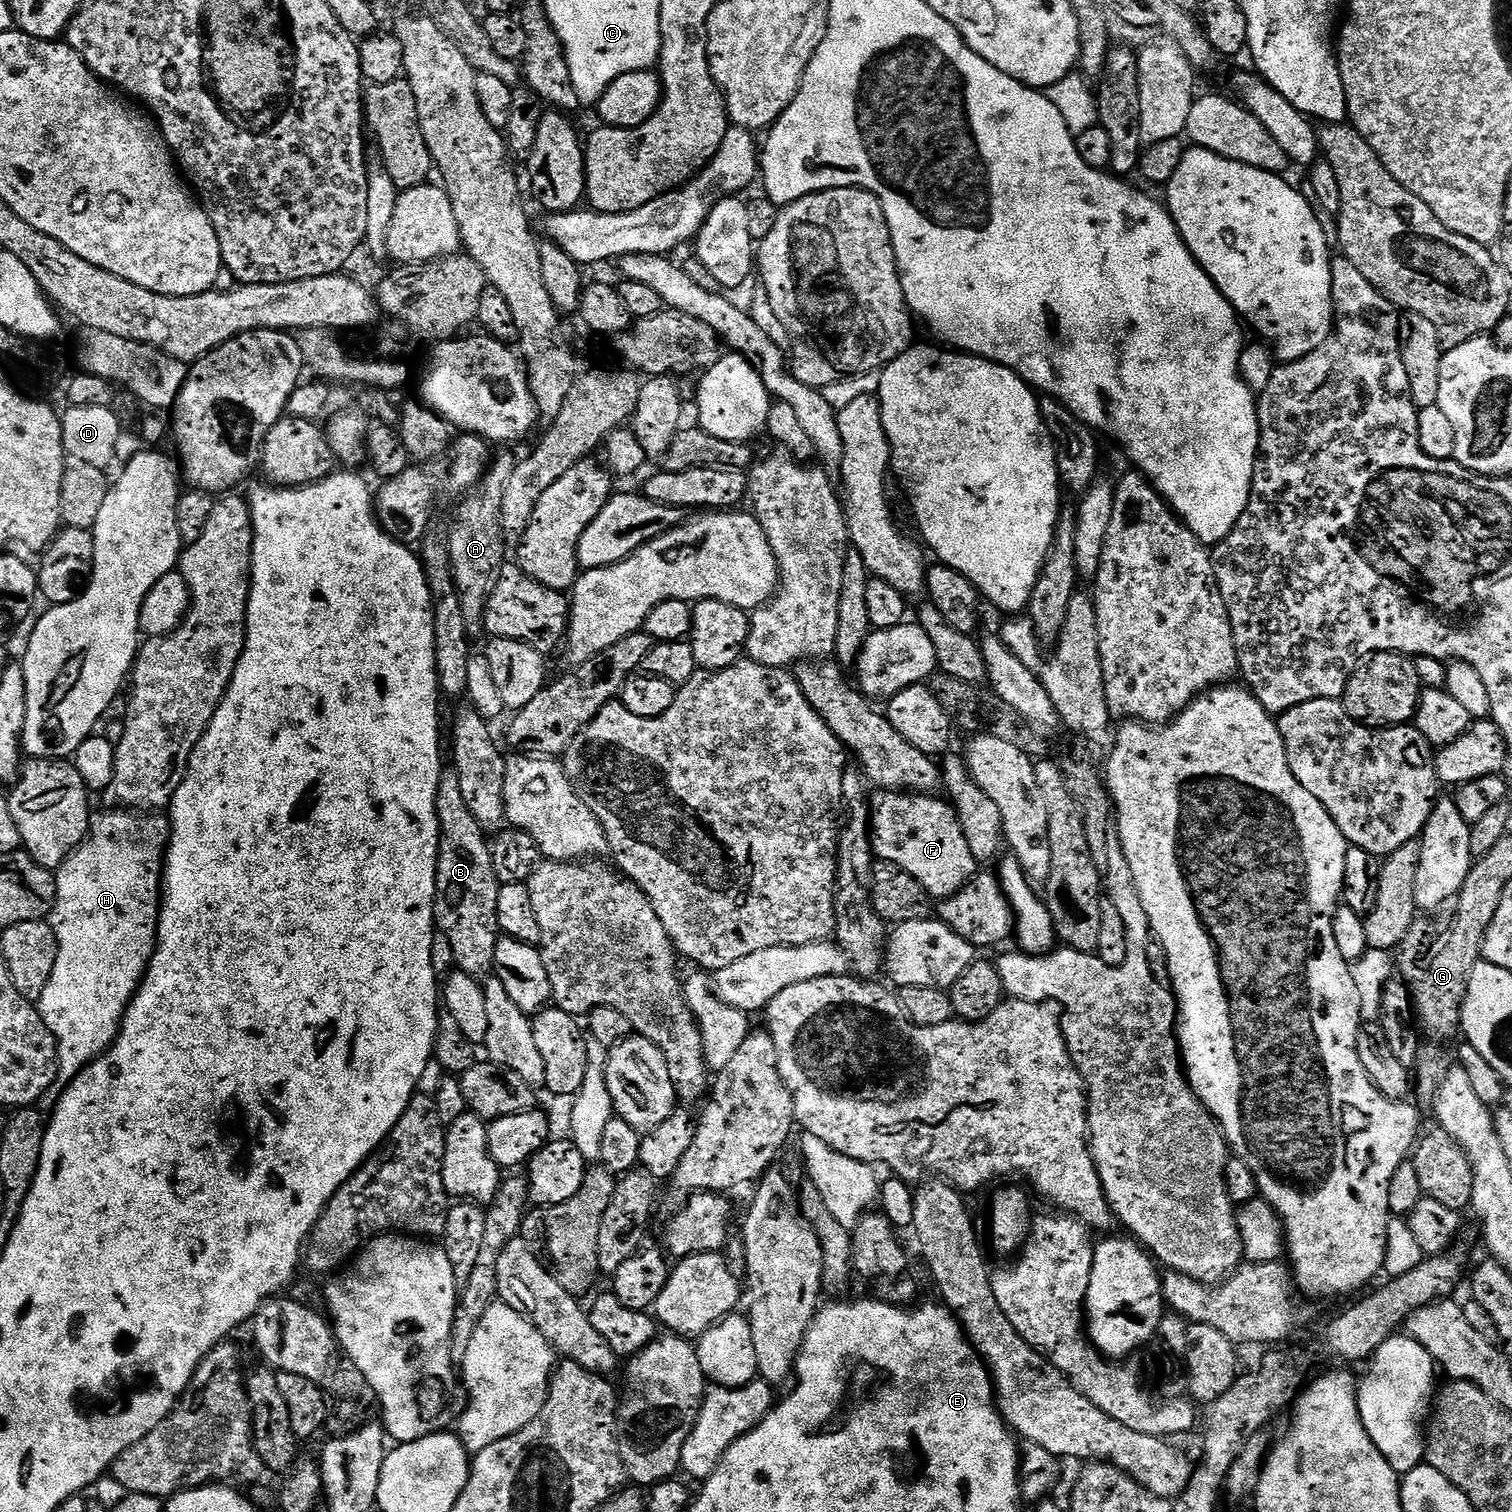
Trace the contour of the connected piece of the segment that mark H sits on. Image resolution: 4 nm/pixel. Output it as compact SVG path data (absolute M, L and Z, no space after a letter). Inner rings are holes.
M108 810L112 812L96 812L88 830L88 836L79 844L76 851L60 865L55 873L56 878L56 905L52 907L50 923L56 941L58 942L58 962L54 962L54 974L50 974L50 982L46 982L46 990L42 990L38 1007L40 1016L46 1022L50 1034L56 1039L58 1050L58 1076L61 1081L67 1082L88 1064L99 1060L120 1033L120 1023L124 1021L124 1012L128 1008L132 996L144 978L144 972L156 951L156 927L160 921L160 902L162 899L162 877L164 875L164 858L168 850L170 835L170 820L164 814L137 814L132 810Z

